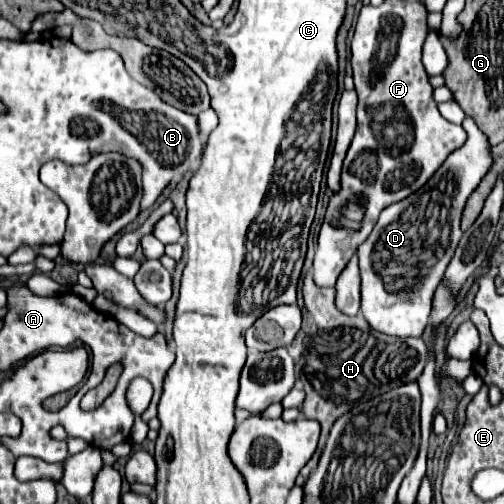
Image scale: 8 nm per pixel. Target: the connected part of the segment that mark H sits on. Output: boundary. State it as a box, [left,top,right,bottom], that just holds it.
[300,275,428,435]

